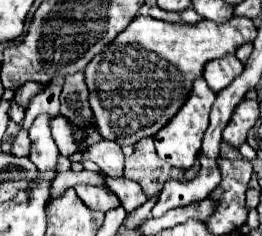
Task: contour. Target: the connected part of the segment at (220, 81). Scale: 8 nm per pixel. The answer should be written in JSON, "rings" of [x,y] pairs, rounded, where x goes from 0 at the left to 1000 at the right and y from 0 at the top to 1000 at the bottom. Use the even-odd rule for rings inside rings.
{"rings":[[[889,233],[889,242],[851,242],[844,258],[798,258],[798,275],[775,301],[775,326],[790,360],[836,394],[859,377],[912,309],[927,301],[927,267]]]}

